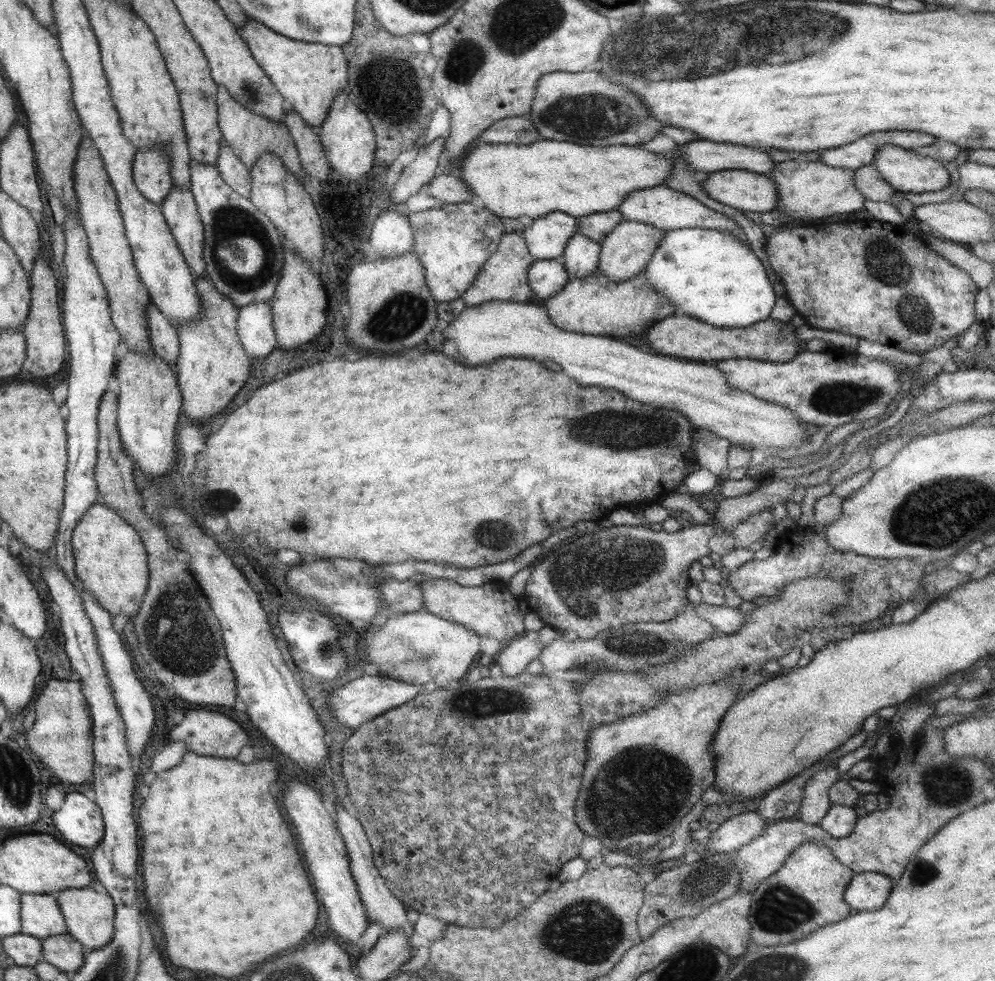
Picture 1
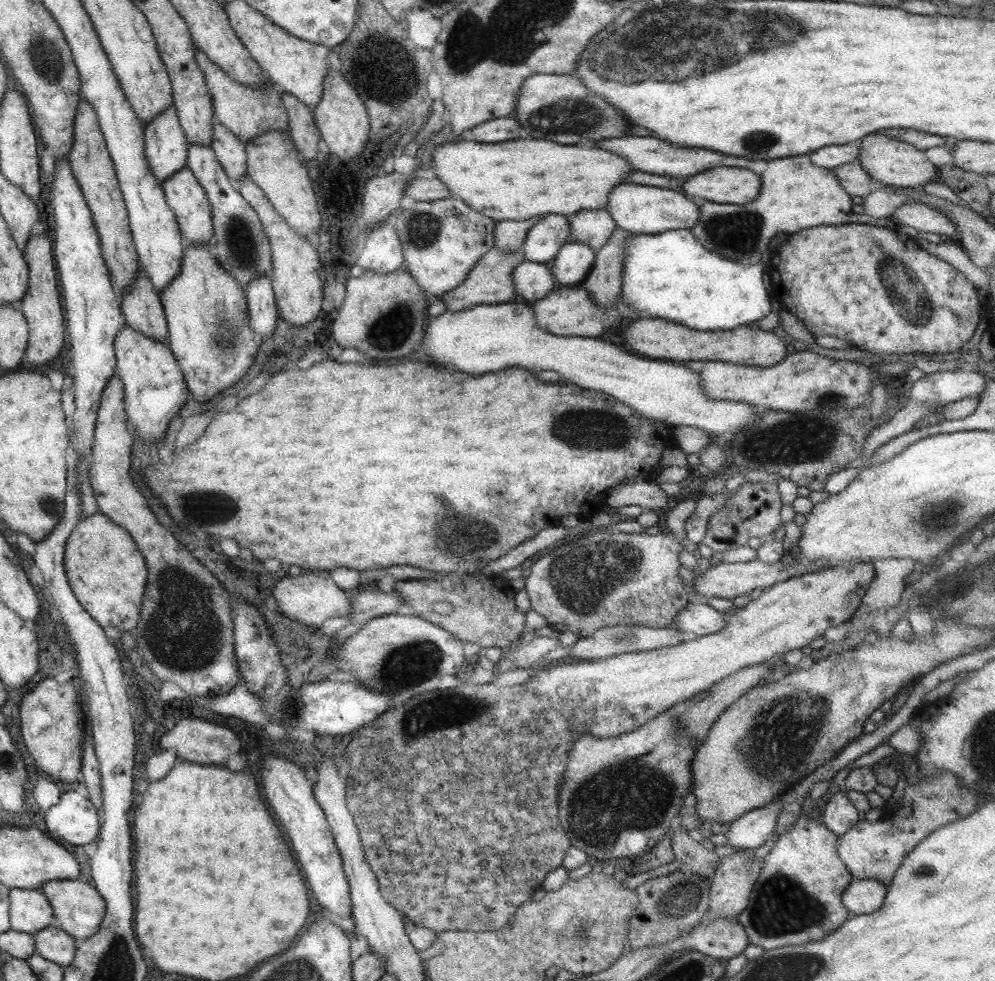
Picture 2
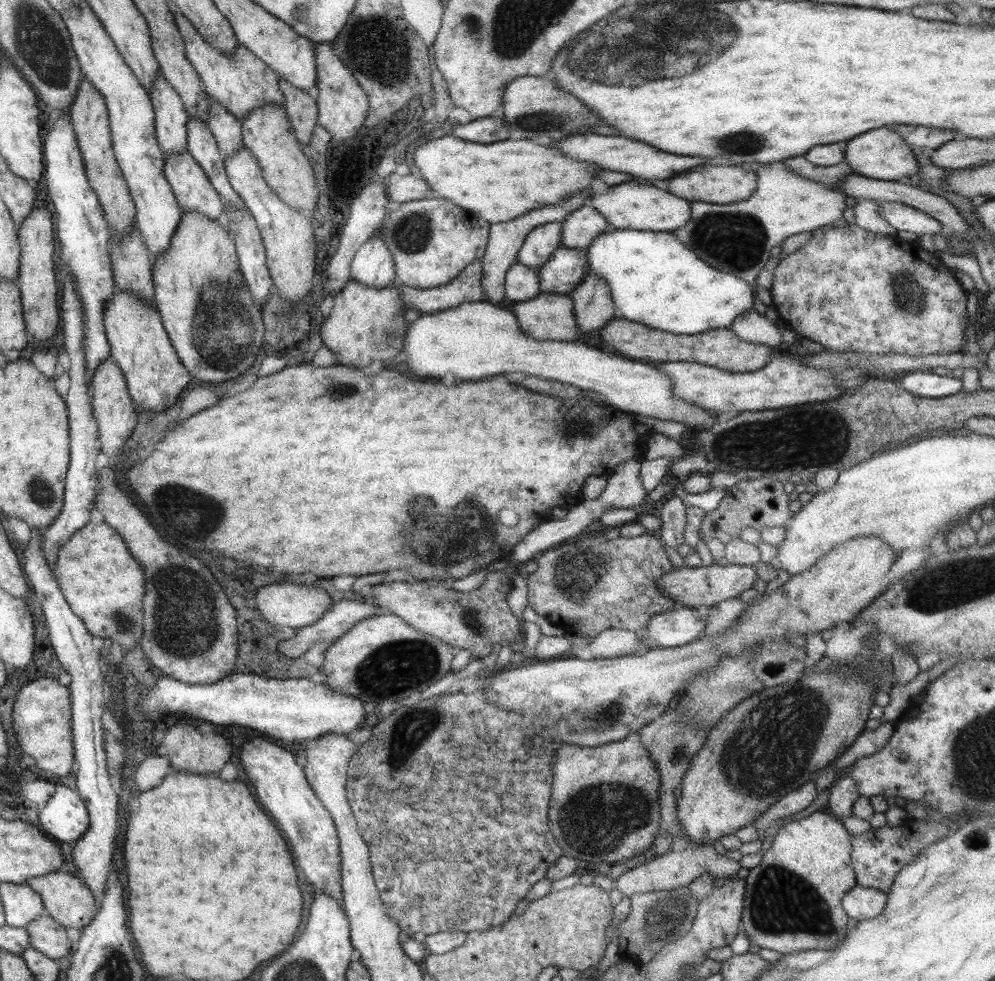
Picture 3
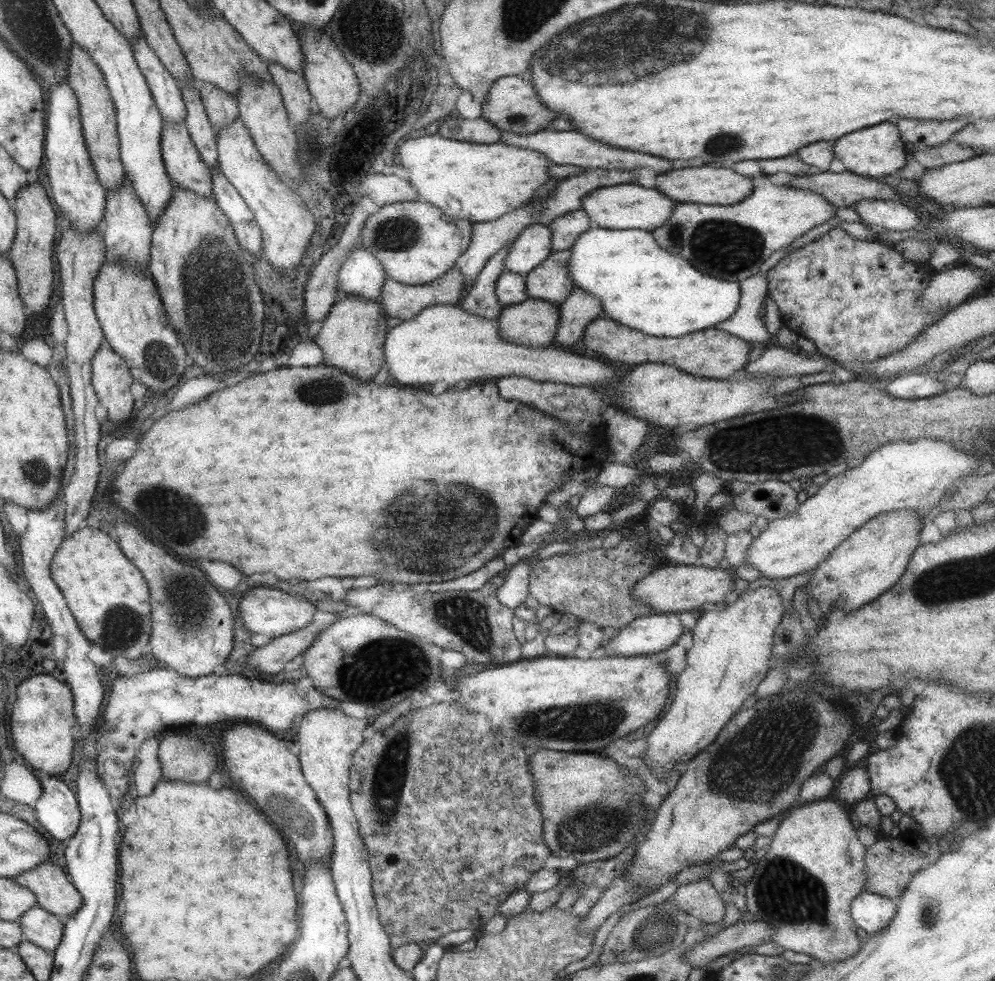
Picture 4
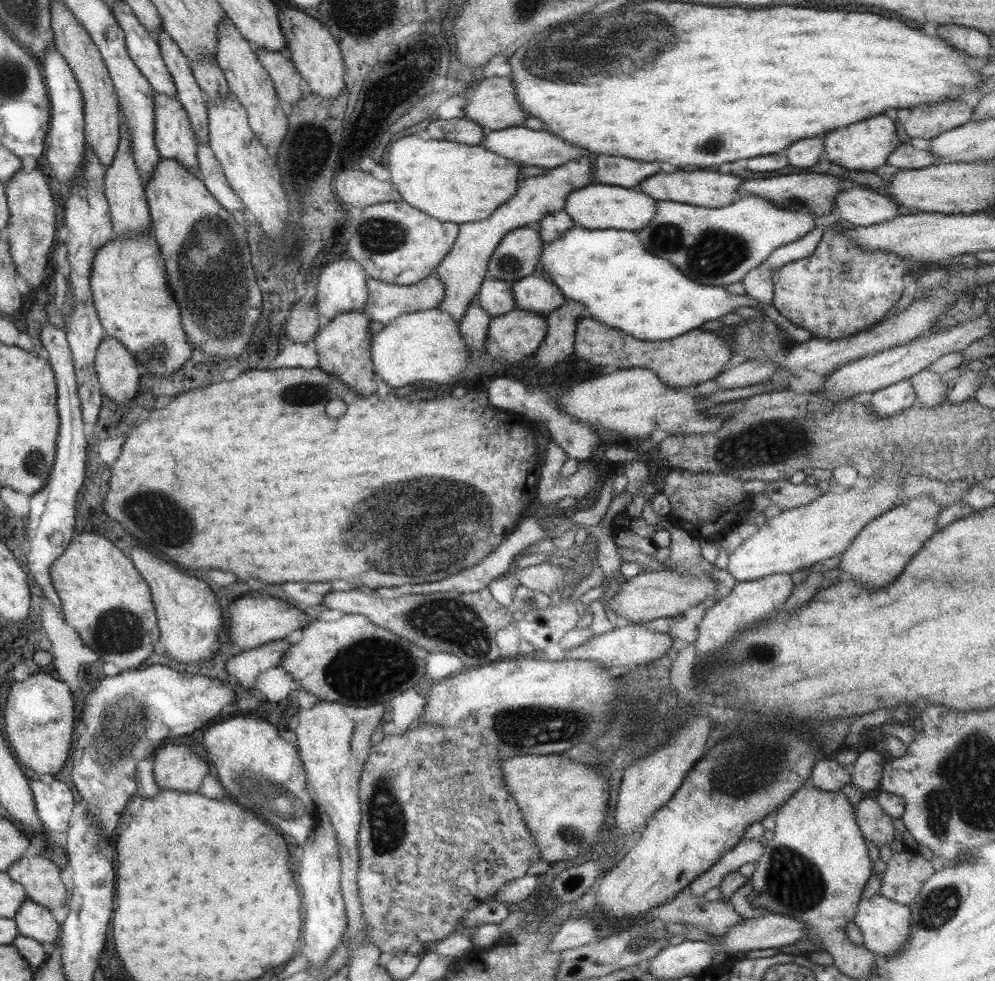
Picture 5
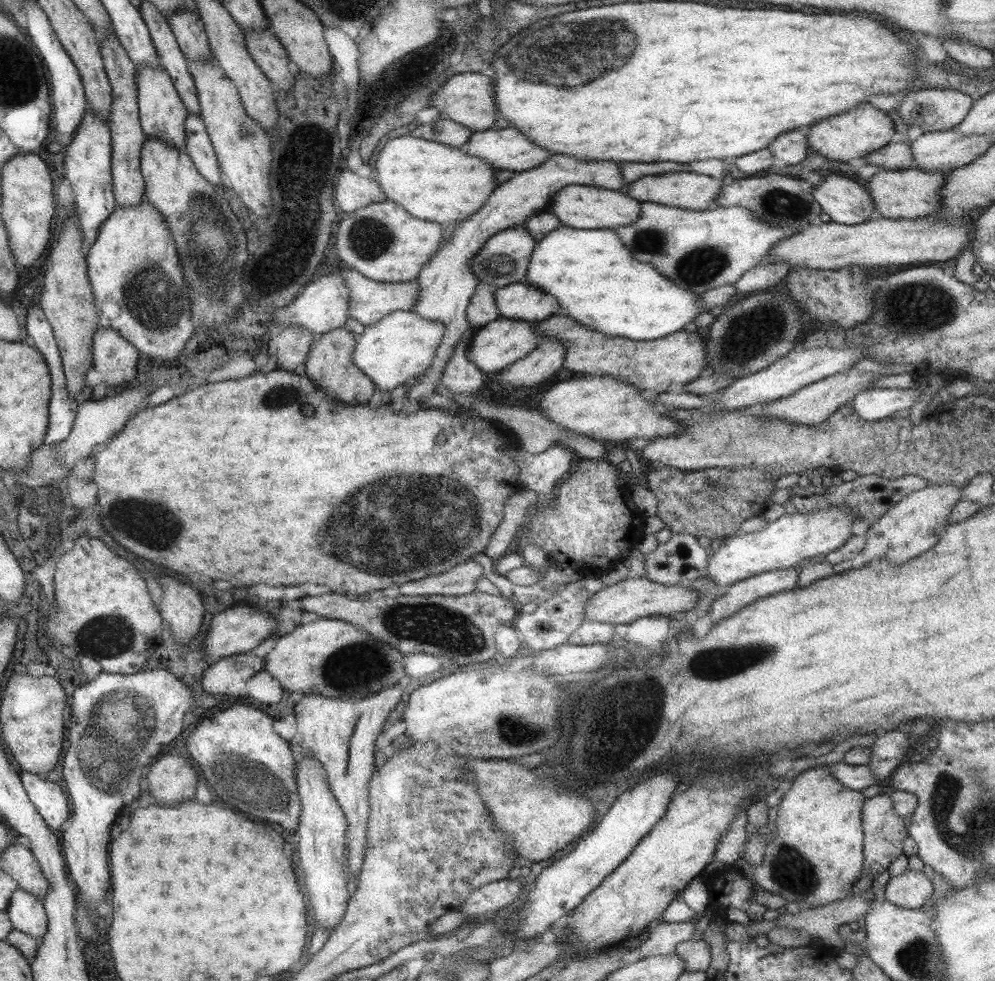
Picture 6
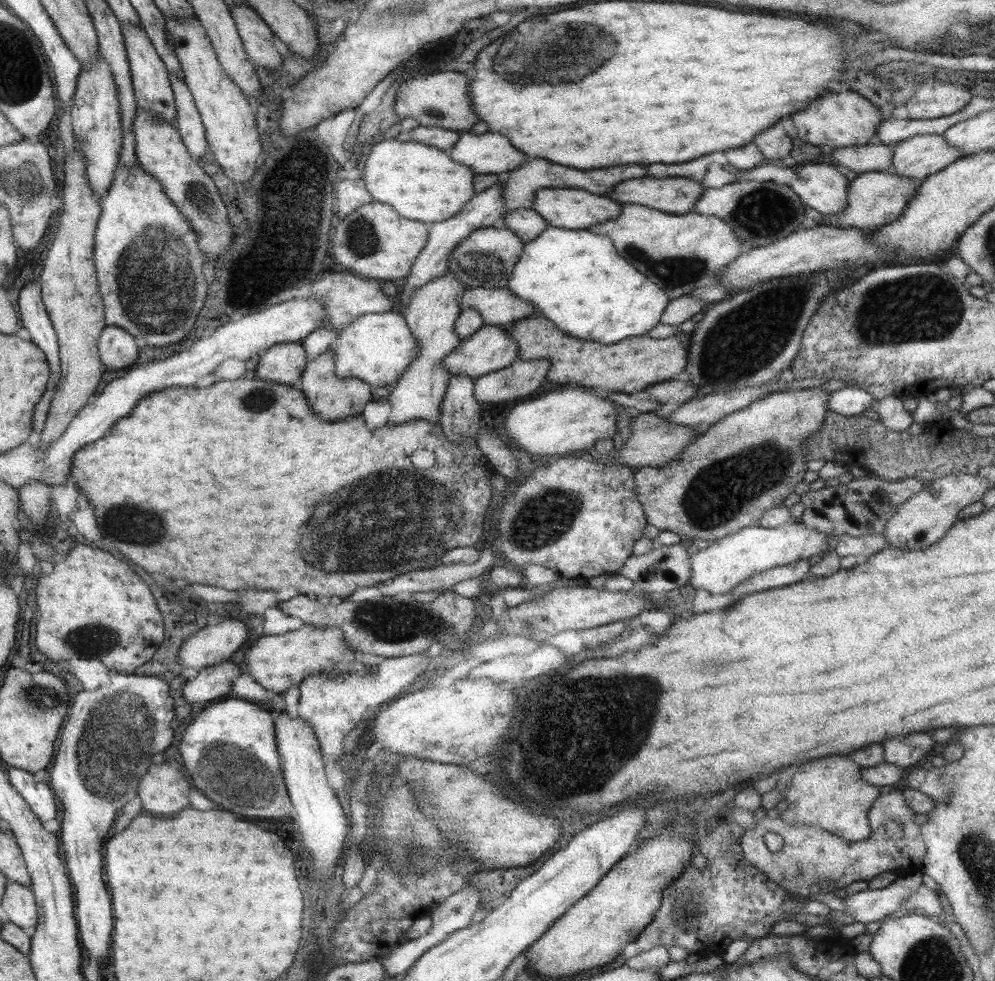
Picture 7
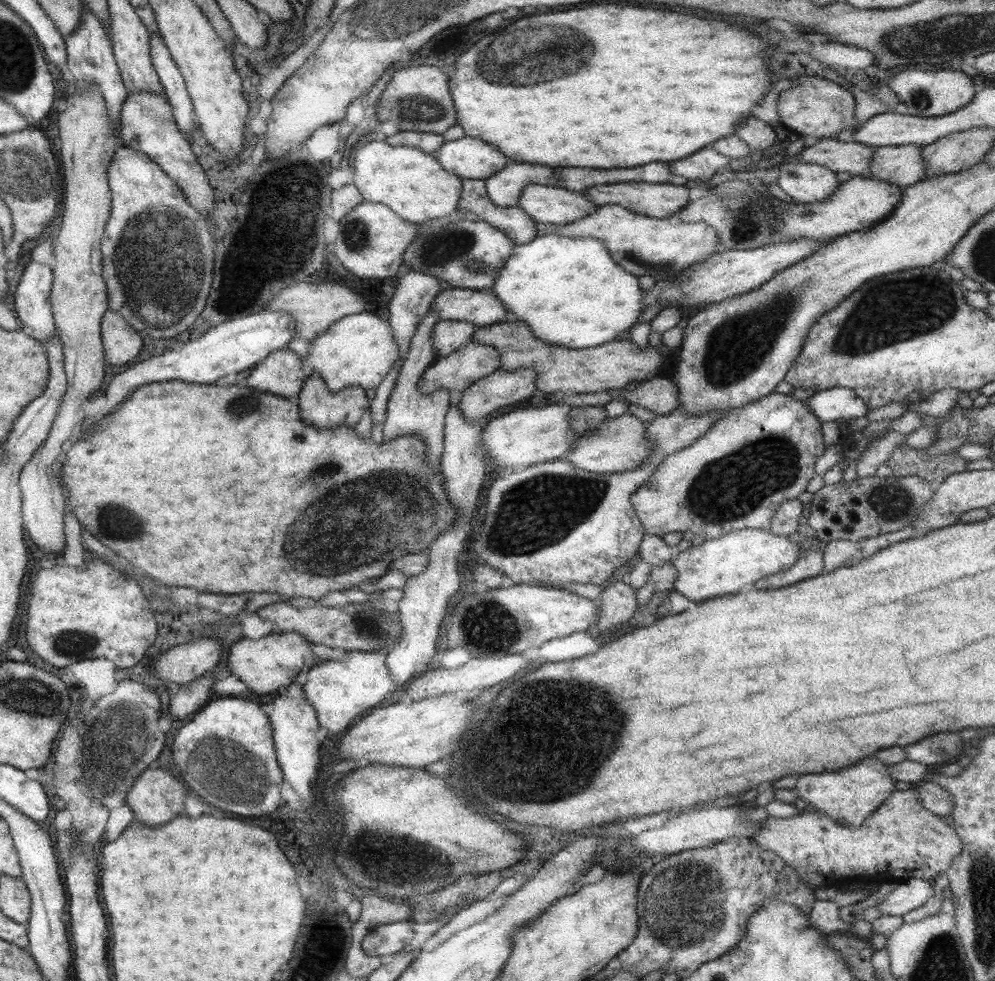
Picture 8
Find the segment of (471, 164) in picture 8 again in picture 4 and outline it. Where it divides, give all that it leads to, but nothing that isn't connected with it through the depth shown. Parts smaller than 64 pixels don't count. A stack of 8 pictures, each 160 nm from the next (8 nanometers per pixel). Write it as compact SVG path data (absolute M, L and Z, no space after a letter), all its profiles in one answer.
M541 129L531 134L519 134L511 131L501 130L500 143L519 147L527 148L527 150L537 150L541 154L545 154L548 162L553 164L567 164L573 166L580 166L581 168L595 168L601 167L606 169L621 169L625 168L639 168L639 166L647 166L659 172L665 172L669 168L669 162L663 158L655 158L649 154L639 154L639 152L629 152L629 150L615 150L611 146L605 146L601 142L595 142L591 138L587 138L584 134L579 134L579 131L565 130L555 131L551 129Z

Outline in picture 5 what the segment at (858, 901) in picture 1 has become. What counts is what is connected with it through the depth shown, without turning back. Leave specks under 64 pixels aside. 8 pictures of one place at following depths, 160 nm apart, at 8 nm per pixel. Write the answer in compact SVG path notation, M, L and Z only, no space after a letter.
M874 895L870 898L859 899L856 916L851 920L855 923L863 936L862 945L868 948L877 959L885 959L896 954L906 945L910 937L910 908L885 898L883 895Z

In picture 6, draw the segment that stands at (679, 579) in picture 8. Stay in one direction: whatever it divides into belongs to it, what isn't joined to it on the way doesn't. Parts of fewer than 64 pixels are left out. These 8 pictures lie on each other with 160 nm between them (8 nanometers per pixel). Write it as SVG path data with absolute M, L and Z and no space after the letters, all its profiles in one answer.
M831 507L813 513L784 514L771 520L763 530L733 535L723 546L707 557L706 577L718 586L729 586L735 581L775 569L786 569L819 559L824 554L839 549L851 535L850 526L856 520L853 511Z

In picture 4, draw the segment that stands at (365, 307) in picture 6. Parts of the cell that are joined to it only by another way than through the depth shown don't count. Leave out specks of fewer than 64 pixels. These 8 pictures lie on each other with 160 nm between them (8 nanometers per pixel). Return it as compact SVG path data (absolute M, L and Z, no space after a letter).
M454 266L434 281L422 285L405 285L387 279L377 300L386 316L402 321L413 318L421 309L434 305L459 305L464 290L462 276Z

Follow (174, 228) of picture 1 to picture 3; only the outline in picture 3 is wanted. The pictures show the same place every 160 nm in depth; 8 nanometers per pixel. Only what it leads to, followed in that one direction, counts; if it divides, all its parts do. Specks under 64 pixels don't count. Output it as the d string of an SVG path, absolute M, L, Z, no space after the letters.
M186 150L164 156L163 174L183 211L201 213L224 225L224 202L211 186L203 169Z

